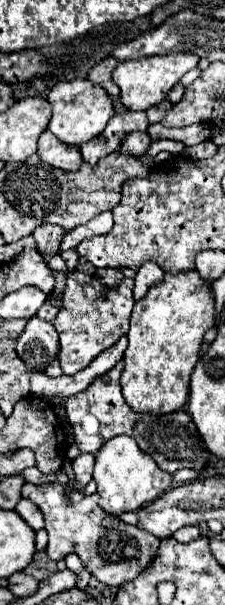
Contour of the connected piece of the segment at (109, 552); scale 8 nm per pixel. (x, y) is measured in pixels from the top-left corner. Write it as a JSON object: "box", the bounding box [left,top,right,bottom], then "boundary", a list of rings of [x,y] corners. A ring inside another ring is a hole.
{"box":[23,483,159,587],"boundary":[[[25,483],[23,497],[31,499],[45,515],[45,529],[49,533],[47,555],[53,561],[59,561],[67,553],[77,553],[83,559],[83,565],[91,571],[91,575],[95,575],[107,587],[119,587],[123,583],[133,581],[145,569],[151,567],[157,555],[159,539],[155,539],[153,535],[147,535],[145,531],[139,531],[139,527],[125,525],[113,515],[111,517],[105,515],[98,503],[98,493],[83,497],[83,501],[73,505],[73,503],[67,503],[63,485]]]}

